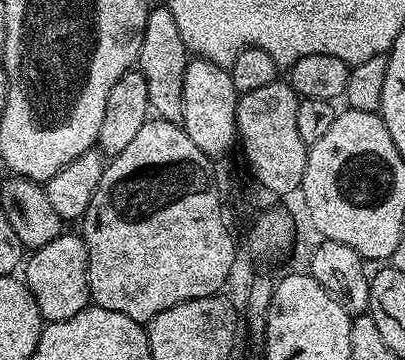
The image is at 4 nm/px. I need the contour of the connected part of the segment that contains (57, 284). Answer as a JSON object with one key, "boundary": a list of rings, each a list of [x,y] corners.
{"boundary":[[[63,234],[55,238],[55,242],[47,242],[47,246],[36,249],[30,256],[33,257],[30,260],[28,257],[23,264],[23,279],[35,298],[42,321],[75,318],[75,314],[90,307],[89,259],[87,246],[80,235]]]}

